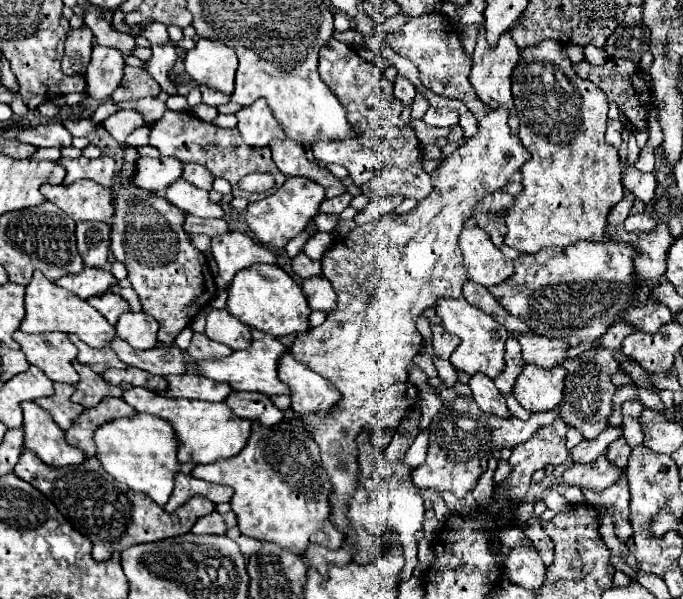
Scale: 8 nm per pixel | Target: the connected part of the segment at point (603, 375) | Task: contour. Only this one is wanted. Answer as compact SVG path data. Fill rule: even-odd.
M620 316L598 340L600 344L596 348L586 350L576 358L566 358L562 364L568 374L564 378L564 400L558 408L560 418L570 428L576 428L584 436L584 440L594 440L608 426L608 418L614 406L612 396L616 392L616 386L612 384L612 374L620 370L620 362L614 358L614 354L622 352L622 340L632 332L634 332L634 326Z

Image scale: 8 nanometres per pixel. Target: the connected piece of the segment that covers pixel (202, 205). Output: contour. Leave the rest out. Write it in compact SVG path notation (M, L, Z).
M178 178L176 182L172 182L164 190L164 196L176 208L190 212L194 216L200 216L200 218L222 218L222 214L224 214L220 204L210 202L206 190L196 188L194 184L186 182L184 178Z

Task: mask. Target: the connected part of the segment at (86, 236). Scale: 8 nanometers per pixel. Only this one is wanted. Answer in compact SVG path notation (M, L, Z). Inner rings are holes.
M78 222L76 242L84 266L102 268L108 262L110 226L106 222Z

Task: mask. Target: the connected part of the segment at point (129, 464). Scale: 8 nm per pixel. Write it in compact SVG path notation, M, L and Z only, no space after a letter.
M136 412L134 416L124 416L124 418L112 418L110 422L104 422L102 426L98 426L94 430L94 444L96 444L96 460L102 464L102 468L116 480L126 484L130 490L134 490L136 494L148 494L156 504L164 506L168 502L168 496L172 494L174 488L174 474L176 472L184 472L190 474L190 470L194 468L194 464L184 464L180 466L180 462L176 460L176 436L170 428L168 422L164 422L162 418L154 416L154 414L144 414L144 412Z

